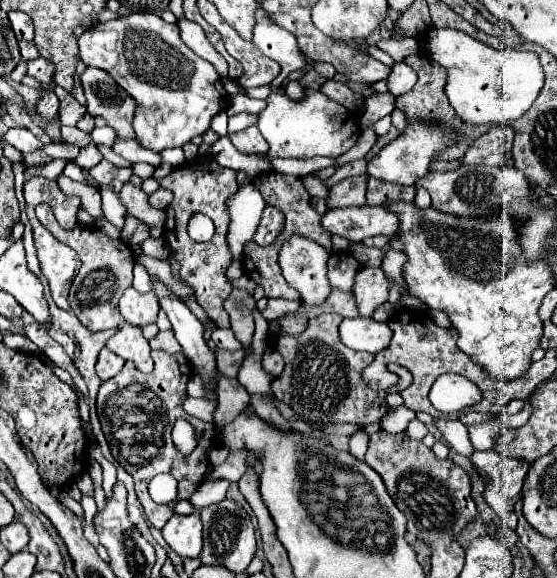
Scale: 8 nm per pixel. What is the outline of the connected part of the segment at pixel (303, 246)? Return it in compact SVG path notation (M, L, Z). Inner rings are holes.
M291 235L279 251L279 267L287 283L301 293L309 305L321 305L331 293L327 283L329 251L319 243Z

